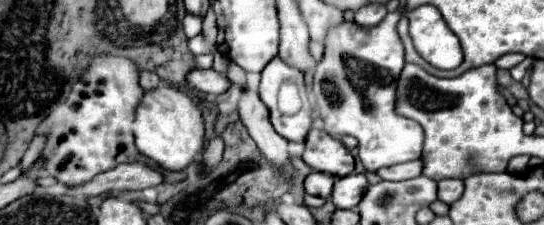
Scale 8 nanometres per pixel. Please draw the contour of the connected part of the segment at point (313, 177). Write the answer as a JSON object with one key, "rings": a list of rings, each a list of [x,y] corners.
{"rings":[[[312,172],[304,180],[304,188],[306,188],[306,194],[328,198],[334,182],[336,182],[334,176],[328,176],[328,174],[322,174],[322,172]]]}

